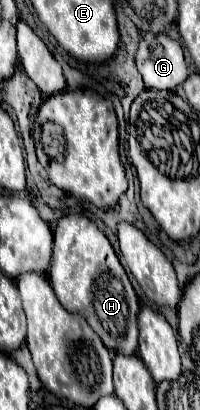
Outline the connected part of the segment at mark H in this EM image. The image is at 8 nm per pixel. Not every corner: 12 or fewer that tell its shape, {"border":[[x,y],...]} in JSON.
{"border":[[86,216],[54,226],[48,282],[112,352],[138,348],[138,296]]}

